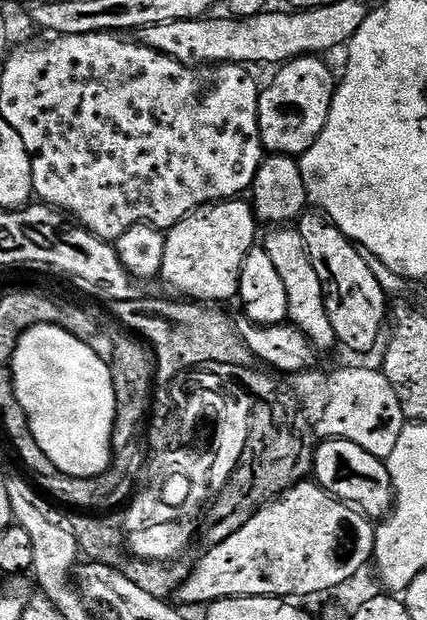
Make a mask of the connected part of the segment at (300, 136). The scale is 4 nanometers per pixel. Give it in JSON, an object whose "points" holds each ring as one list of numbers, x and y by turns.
{"points":[[299,56,278,69,275,81,259,93,259,129,261,142,268,153,301,158,317,142,329,118,335,97,337,76,331,73,326,59]]}

